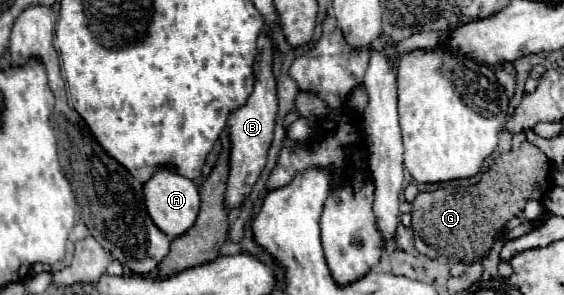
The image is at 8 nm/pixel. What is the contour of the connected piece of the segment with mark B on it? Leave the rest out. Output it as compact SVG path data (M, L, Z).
M261 32L257 38L257 60L255 60L255 88L247 102L231 112L227 130L231 136L231 172L227 180L227 208L237 208L249 196L253 184L257 182L265 160L267 150L273 140L277 116L277 90L275 90L275 76L273 76L273 42L267 32Z

